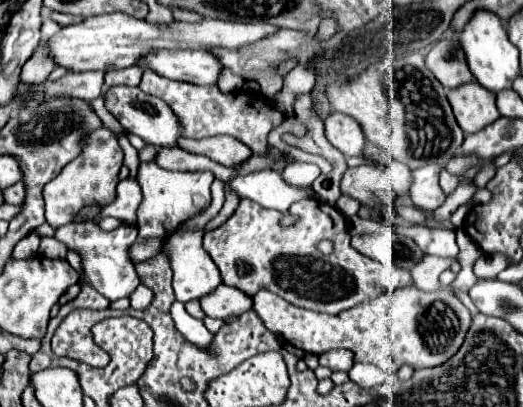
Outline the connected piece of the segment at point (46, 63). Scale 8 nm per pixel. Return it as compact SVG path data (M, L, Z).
M40 42L34 54L30 56L30 60L26 60L26 64L22 66L20 80L28 84L40 84L50 76L54 68L56 68L54 60L50 60L50 54L46 52L46 48L42 48L42 42Z

